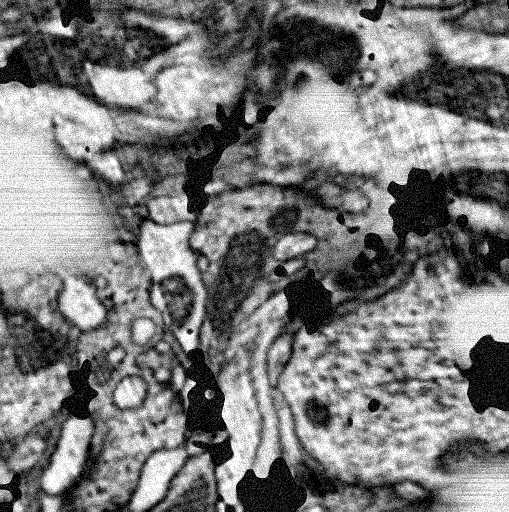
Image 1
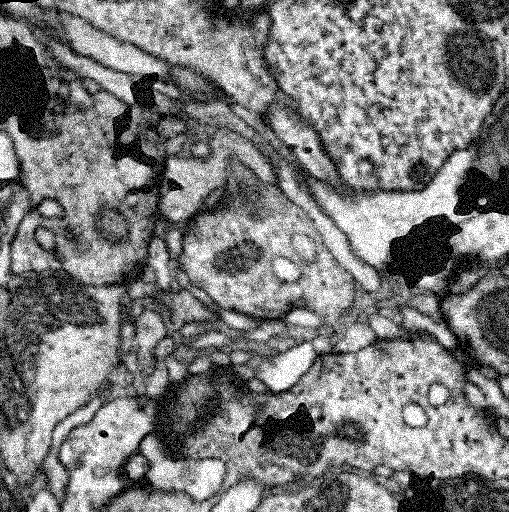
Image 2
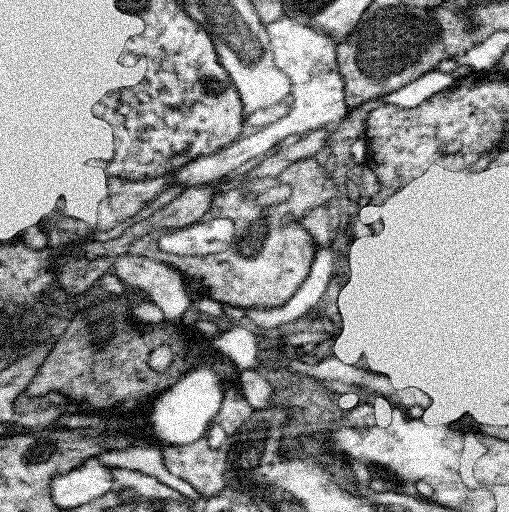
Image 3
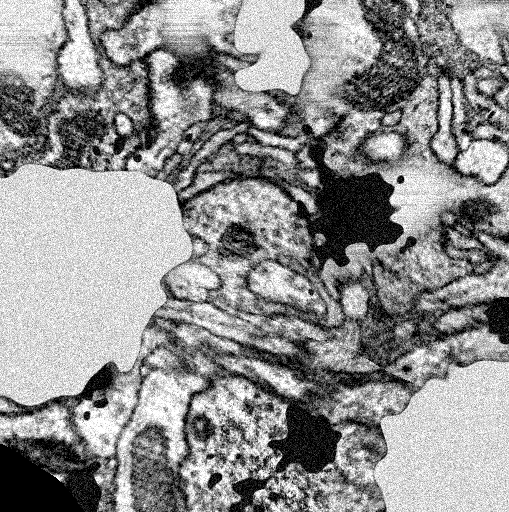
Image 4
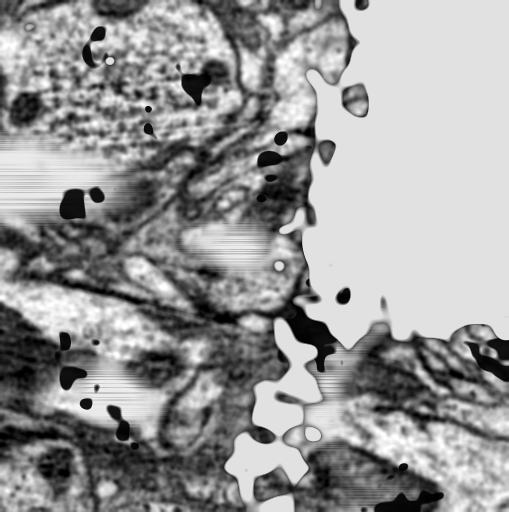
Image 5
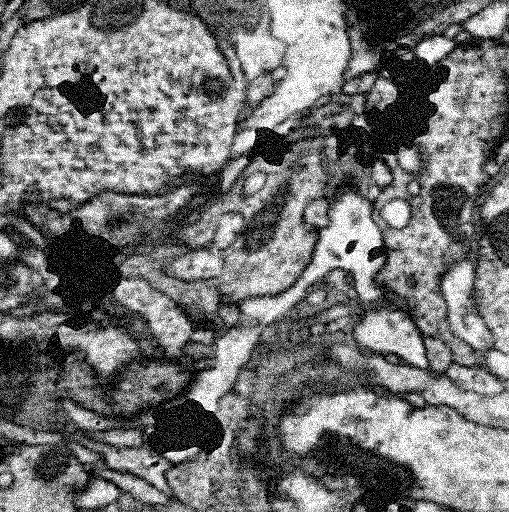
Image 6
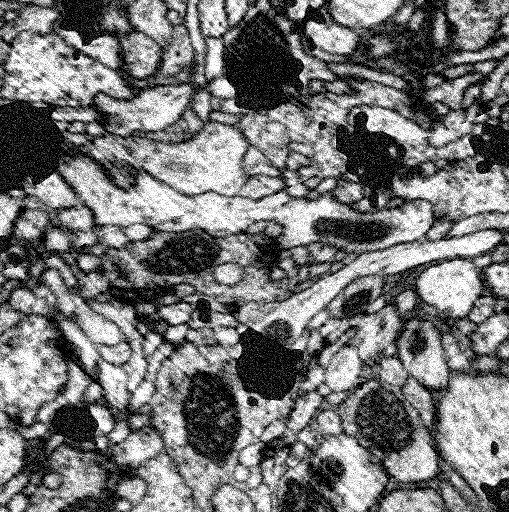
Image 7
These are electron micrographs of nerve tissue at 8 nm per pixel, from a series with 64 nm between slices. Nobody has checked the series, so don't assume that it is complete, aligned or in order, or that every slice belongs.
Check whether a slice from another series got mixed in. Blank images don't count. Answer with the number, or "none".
7

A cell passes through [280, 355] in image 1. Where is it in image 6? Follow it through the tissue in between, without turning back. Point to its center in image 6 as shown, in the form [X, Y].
[260, 90]

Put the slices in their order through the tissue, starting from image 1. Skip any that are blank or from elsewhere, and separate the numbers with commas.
1, 5, 6, 3, 4, 2

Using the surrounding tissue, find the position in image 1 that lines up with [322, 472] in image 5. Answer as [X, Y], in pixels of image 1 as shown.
[129, 43]

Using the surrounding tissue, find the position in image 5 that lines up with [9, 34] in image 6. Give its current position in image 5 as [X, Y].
[15, 19]

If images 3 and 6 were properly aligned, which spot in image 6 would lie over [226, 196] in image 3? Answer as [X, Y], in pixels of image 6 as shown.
[237, 187]

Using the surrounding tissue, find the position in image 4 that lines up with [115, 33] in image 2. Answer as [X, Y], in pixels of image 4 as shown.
[479, 333]

